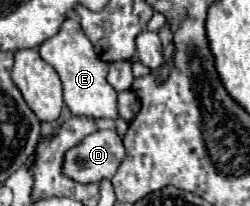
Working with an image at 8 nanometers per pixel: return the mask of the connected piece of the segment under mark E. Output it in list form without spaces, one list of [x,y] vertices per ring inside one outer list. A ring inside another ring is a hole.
[[[67,17],[63,23],[61,31],[53,37],[47,39],[39,47],[41,57],[55,67],[55,71],[61,77],[63,83],[63,99],[69,111],[75,117],[91,117],[91,119],[117,119],[117,91],[109,85],[107,81],[107,69],[109,65],[101,61],[91,47],[91,41],[83,33],[79,21],[75,17]]]

